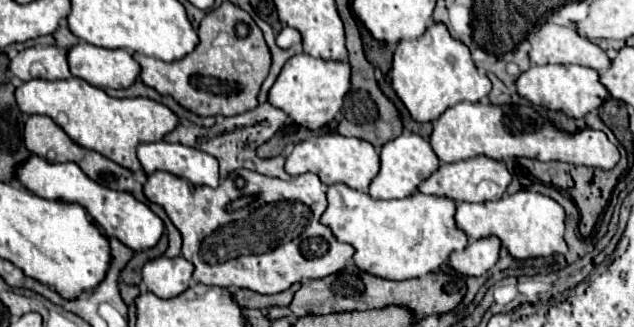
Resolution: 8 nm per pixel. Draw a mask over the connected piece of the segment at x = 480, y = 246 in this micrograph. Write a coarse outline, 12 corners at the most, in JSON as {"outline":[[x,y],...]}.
{"outline":[[497,237],[469,241],[451,255],[461,275],[483,275],[497,263]]}

